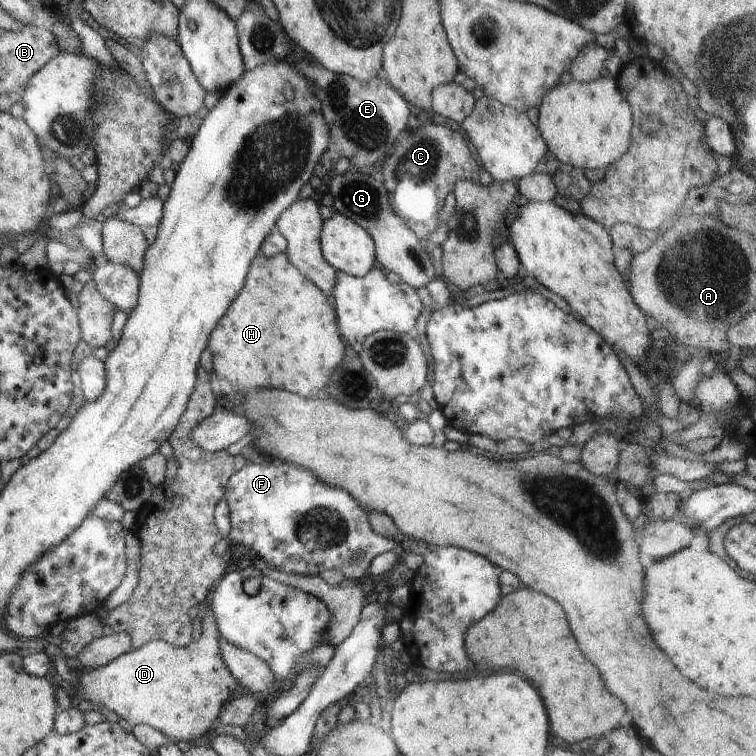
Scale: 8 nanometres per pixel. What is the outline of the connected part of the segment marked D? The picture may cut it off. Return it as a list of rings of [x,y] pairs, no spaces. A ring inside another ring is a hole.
[[[208,610],[202,621],[202,636],[188,646],[177,647],[163,640],[151,640],[120,655],[106,666],[76,673],[80,698],[98,702],[116,712],[131,726],[148,725],[175,742],[200,743],[213,729],[213,722],[230,699],[240,691],[221,655],[221,638],[214,613]]]

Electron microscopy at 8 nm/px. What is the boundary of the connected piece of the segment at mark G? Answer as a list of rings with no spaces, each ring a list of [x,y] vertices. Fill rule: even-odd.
[[[351,168],[343,174],[332,174],[331,188],[332,198],[334,198],[332,209],[351,218],[368,232],[375,244],[375,256],[386,270],[398,274],[401,282],[409,284],[416,290],[425,287],[437,277],[438,264],[422,248],[413,230],[400,220],[397,214],[394,214],[390,206],[390,196],[382,182],[376,182],[372,176]]]

